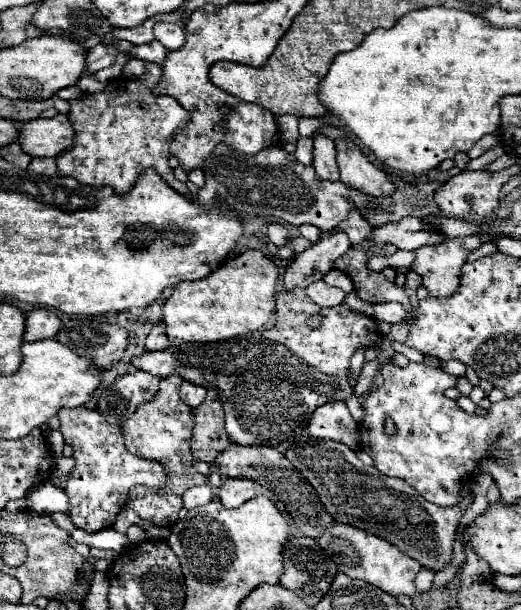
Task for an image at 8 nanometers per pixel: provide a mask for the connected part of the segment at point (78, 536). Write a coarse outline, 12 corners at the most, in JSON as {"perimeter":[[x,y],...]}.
{"perimeter":[[112,527],[88,533],[72,529],[72,539],[88,547],[122,551],[130,543]]}

